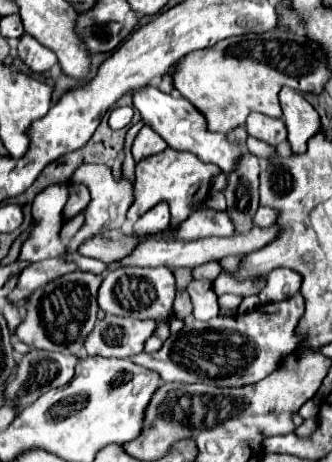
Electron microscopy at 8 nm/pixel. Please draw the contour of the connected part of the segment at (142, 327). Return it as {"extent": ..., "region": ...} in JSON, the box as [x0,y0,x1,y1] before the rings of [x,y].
{"extent":[84,315,156,357],"region":[[[106,315],[88,335],[84,349],[88,355],[102,357],[132,357],[142,353],[144,341],[152,335],[156,321],[124,319]]]}

